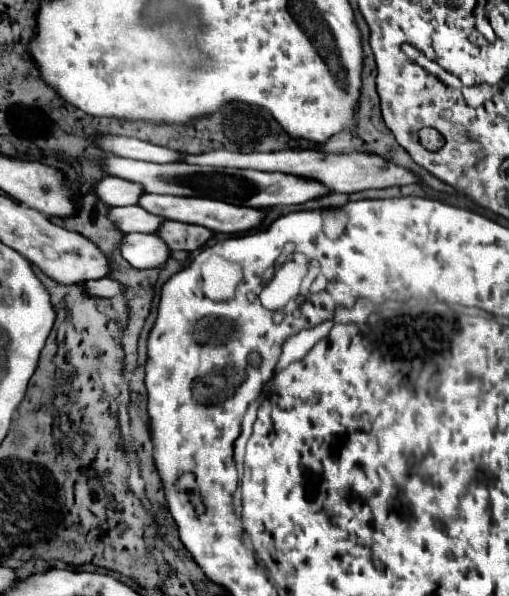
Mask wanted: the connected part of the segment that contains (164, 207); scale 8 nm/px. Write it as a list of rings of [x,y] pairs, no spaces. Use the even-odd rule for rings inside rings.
[[[144,194],[138,202],[148,212],[162,216],[166,220],[178,220],[178,222],[218,222],[218,224],[200,224],[210,228],[212,232],[224,232],[224,234],[242,234],[252,228],[258,228],[266,216],[264,208],[246,208],[246,206],[232,206],[228,202],[212,200],[212,198],[186,198],[186,196],[160,196],[160,194]]]

